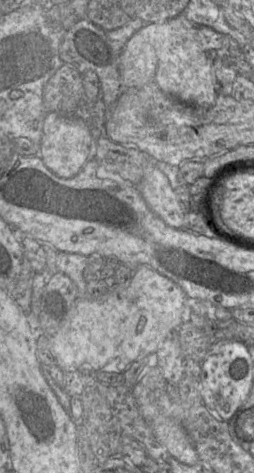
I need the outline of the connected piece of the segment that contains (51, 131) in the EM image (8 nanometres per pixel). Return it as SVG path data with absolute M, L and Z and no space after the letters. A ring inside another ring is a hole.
M58 112L46 113L39 156L53 173L61 178L75 177L89 159L95 159L96 151L97 140L86 121Z

